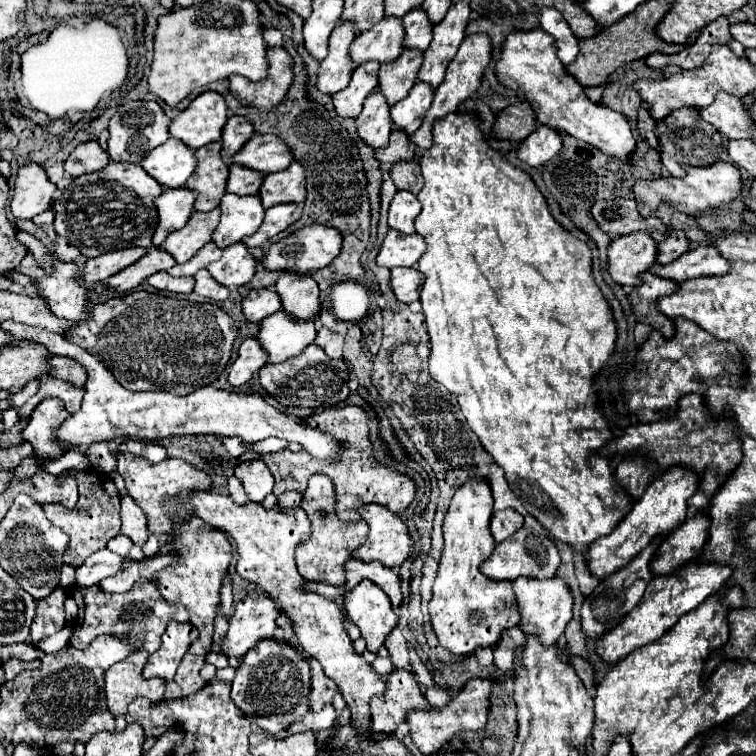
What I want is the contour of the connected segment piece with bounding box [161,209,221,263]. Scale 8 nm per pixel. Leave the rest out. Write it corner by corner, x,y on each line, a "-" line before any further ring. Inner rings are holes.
213,209
207,213
195,211
183,229
171,233
165,239
161,249
169,251
177,259
177,263
187,263
203,245
211,241
211,235
219,225
219,217
221,209

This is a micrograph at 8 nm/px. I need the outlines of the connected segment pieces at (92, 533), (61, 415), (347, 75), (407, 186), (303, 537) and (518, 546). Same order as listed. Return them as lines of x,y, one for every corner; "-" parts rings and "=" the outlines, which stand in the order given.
101,471
77,473
79,481
79,501
75,509
65,509
61,505
45,505
43,511
51,523
61,527
69,535
69,545
65,549
63,561
71,567
79,567
93,551
107,547
109,539
121,531
119,519
119,493
113,479
=
47,397
43,399
31,413
27,427
23,429
23,439
29,441
37,453
37,457
59,459
63,449
59,449
59,441
55,441
55,429
69,417
63,401
=
341,21
329,39
329,55
321,61
317,89
323,93
337,93
349,85
355,65
351,65
349,45
355,39
355,25
351,21
=
413,159
411,161
397,161
391,167
391,179
393,179
397,189
411,191
413,195
417,195
421,191
421,187
423,187
421,167
=
199,491
193,495
193,507
195,515
201,517
205,523
209,523
215,529
225,531
235,543
237,543
237,573
249,581
259,585
257,589
271,595
275,601
279,601
285,615
291,619
295,637
299,641
299,647
317,663
321,663
325,675
333,679
351,711
351,727
363,737
369,739
375,745
375,737
371,733
371,715
369,715
369,699
373,695
385,693
385,681
375,673
375,669
355,653
353,643
345,629
345,613
343,609
333,603
327,597
321,597
319,593
311,593
303,589
305,579
299,575
295,565
295,549
299,543
307,541
311,535
311,525
301,507
297,509
283,509
273,507
271,511
265,511
259,503
247,503
237,505
231,497
219,495
213,491
=
523,525
517,533
507,537
507,541
497,543
491,557
487,557
487,561
483,561
483,565
479,569
483,575
487,575
491,579
511,579
513,581
519,575
537,577
537,579
553,577
557,567
559,567
559,551
557,551
555,543
539,529

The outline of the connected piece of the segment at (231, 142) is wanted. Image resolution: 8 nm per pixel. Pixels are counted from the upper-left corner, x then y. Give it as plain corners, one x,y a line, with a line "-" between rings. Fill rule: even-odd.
233,115
223,129
223,149
221,155
225,159
225,163
231,163
231,157
253,137
253,125
251,121
247,121
245,117
237,117

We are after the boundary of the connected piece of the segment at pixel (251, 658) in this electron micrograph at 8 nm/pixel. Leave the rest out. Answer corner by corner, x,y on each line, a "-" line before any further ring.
269,637
265,641
259,641
259,645
251,649
251,653
245,653
241,657
241,665
237,667
233,679
231,699
255,725
259,725
269,735
275,735
309,713
311,709
309,693
311,693
309,661
291,643

